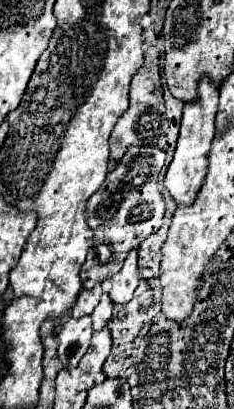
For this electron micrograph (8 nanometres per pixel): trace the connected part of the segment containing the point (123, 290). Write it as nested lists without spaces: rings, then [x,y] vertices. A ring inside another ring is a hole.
[[[132,249],[126,255],[126,261],[122,265],[122,269],[118,273],[114,273],[114,277],[110,279],[112,287],[110,287],[110,299],[114,303],[128,303],[132,299],[134,289],[138,287],[138,249]]]

